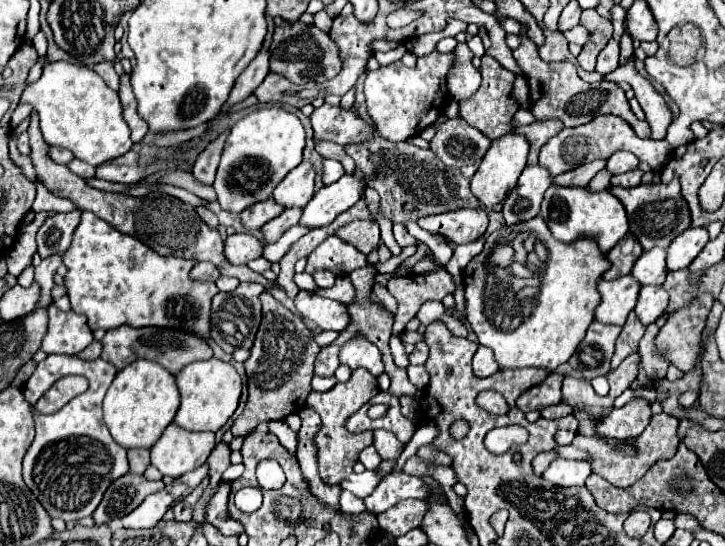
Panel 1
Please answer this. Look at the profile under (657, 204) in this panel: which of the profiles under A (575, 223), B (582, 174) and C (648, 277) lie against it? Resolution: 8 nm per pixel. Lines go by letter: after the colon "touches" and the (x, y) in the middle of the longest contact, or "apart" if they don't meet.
A: touches (623, 207)
B: apart
C: touches (656, 246)

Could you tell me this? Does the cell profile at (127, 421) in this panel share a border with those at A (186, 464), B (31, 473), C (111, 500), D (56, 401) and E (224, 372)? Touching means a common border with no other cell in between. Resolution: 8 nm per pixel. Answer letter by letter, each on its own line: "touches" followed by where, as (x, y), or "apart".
A: touches (161, 434)
B: touches (103, 418)
C: apart
D: apart
E: touches (179, 395)

